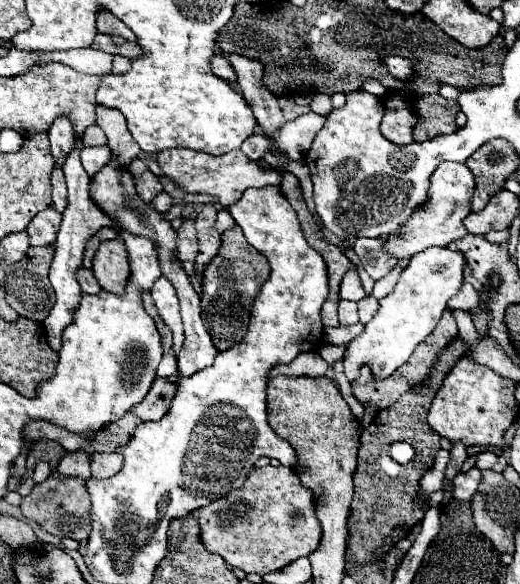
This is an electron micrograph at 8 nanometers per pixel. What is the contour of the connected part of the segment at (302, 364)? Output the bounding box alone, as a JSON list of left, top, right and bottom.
[268,351,329,380]

